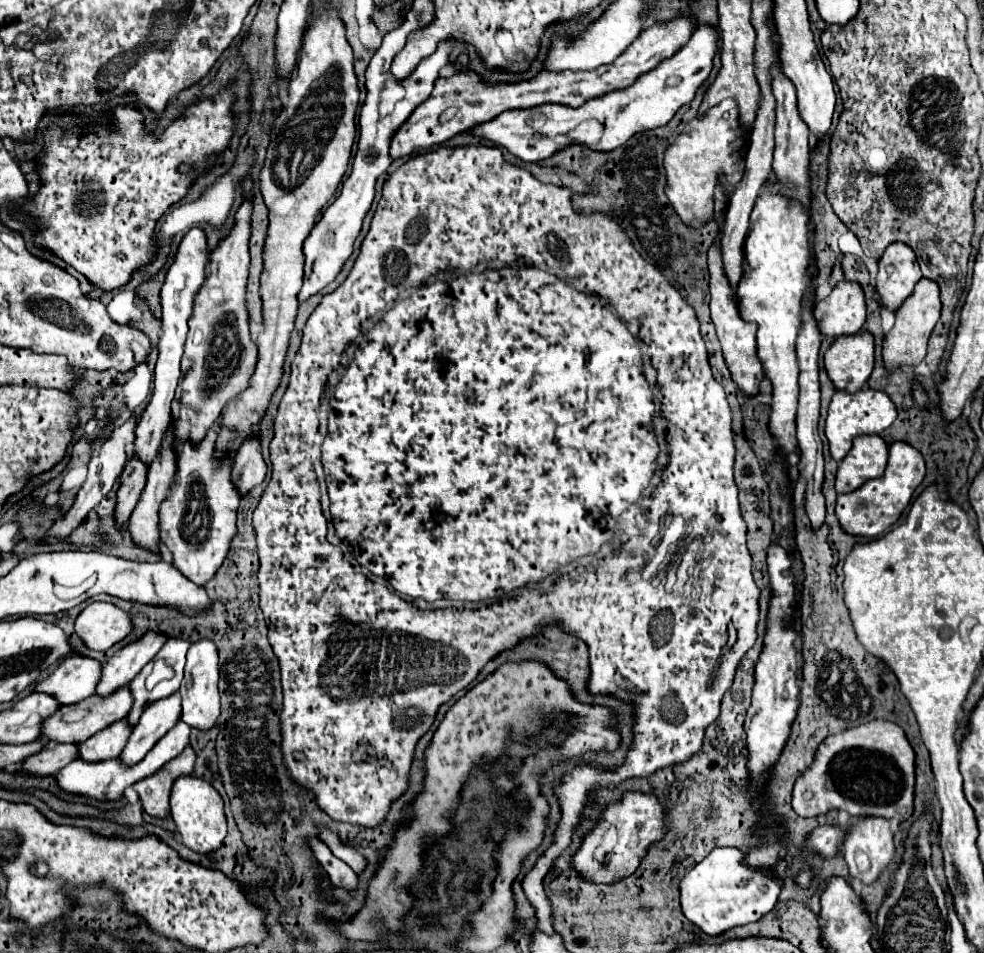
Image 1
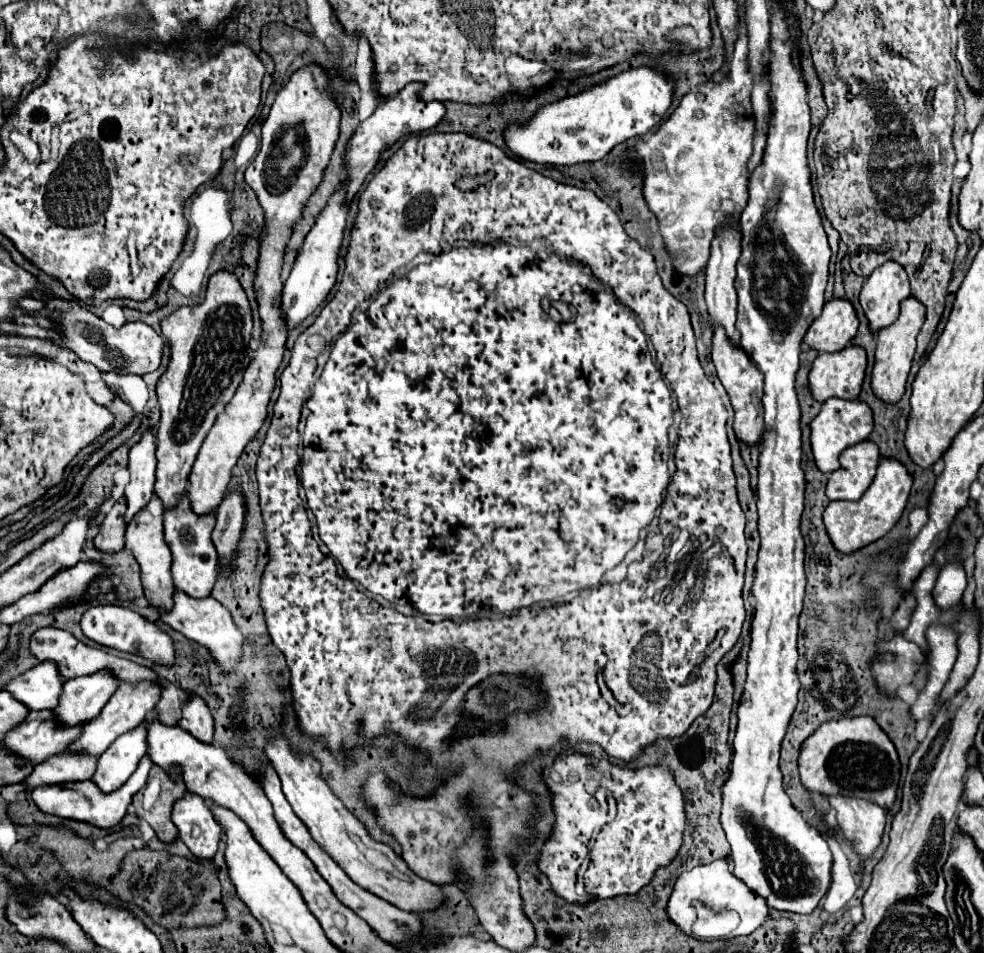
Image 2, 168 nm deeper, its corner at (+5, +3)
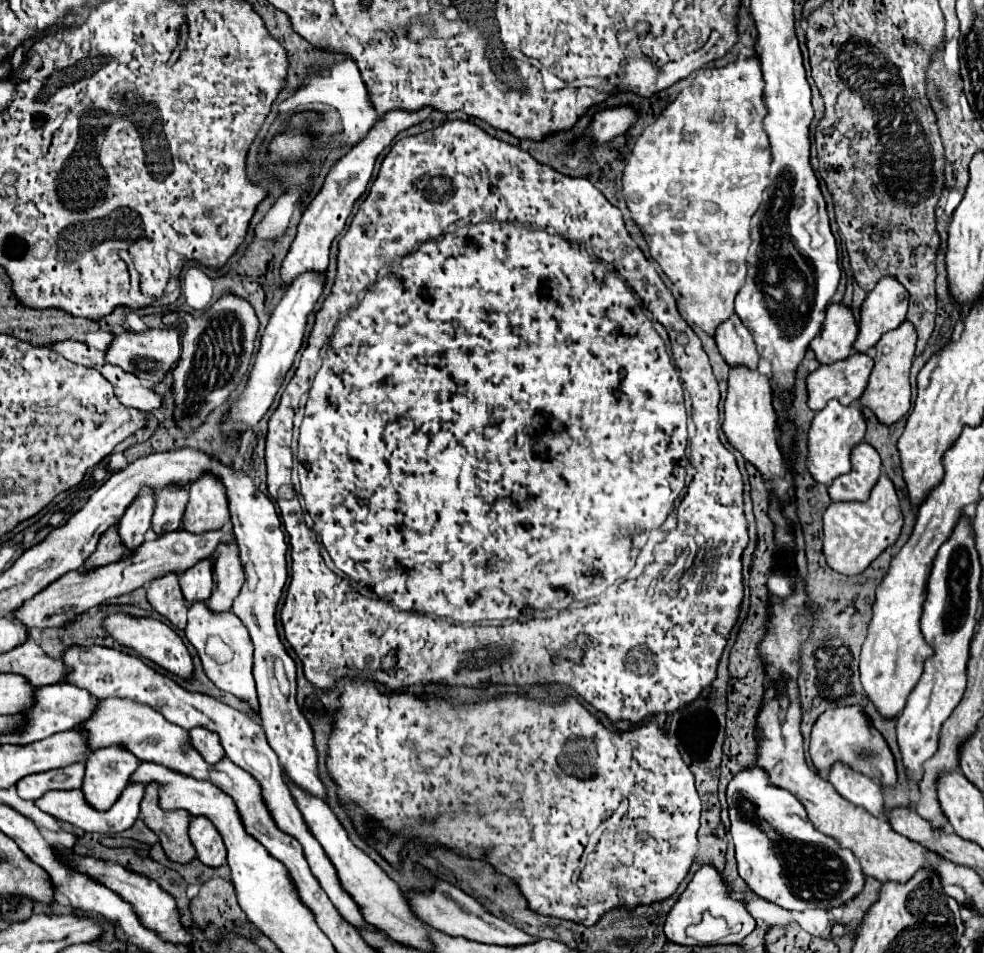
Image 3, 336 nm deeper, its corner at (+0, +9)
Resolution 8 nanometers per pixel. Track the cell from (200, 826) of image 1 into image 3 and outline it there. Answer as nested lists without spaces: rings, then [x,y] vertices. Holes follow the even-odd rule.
[[[206,816],[192,818],[188,832],[200,862],[204,862],[206,866],[220,866],[226,860],[226,848],[222,836]]]

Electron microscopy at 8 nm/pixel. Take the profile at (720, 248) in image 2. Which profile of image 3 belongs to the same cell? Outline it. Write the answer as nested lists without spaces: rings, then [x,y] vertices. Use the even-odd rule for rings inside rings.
[[[732,314],[728,320],[718,324],[714,338],[720,354],[730,366],[738,366],[738,364],[744,364],[748,368],[758,366],[760,356],[756,352],[754,338],[750,330],[740,322],[738,314]]]

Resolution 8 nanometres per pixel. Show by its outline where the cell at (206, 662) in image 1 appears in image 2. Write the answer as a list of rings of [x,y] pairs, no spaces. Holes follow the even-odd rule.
[[[195,694],[187,700],[179,726],[205,744],[213,742],[213,732],[215,732],[213,730],[213,716],[211,716],[209,708],[205,706],[205,702]]]

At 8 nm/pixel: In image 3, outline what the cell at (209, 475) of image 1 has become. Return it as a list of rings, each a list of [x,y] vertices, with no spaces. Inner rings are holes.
[[[204,558],[180,574],[180,588],[188,602],[210,598],[212,586],[214,586],[212,568],[214,568],[212,560]]]

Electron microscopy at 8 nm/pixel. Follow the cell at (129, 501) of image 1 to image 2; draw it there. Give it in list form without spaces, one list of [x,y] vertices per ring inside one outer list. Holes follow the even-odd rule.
[[[121,498],[99,524],[99,534],[93,538],[93,544],[97,550],[105,554],[115,554],[123,550],[125,546],[123,514],[125,514],[125,498]]]

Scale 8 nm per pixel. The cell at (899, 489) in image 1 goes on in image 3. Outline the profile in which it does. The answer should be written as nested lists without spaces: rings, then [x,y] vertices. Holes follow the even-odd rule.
[[[882,474],[864,502],[832,502],[824,512],[824,554],[828,564],[842,574],[860,574],[884,548],[892,546],[900,534],[902,520],[884,520],[884,510],[898,506],[898,494],[892,480]]]

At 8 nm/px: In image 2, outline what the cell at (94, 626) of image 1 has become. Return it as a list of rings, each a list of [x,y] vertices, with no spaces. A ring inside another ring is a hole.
[[[115,604],[91,606],[83,614],[81,628],[83,628],[83,634],[87,638],[91,638],[93,642],[97,642],[101,646],[115,648],[115,650],[129,652],[129,654],[137,654],[137,656],[143,656],[143,658],[147,658],[155,664],[161,664],[161,666],[173,666],[175,664],[175,648],[173,648],[171,636],[129,608],[115,606]]]

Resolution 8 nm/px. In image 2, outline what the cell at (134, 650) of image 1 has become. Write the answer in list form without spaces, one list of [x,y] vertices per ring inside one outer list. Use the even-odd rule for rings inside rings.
[[[109,670],[67,680],[61,690],[61,702],[57,708],[53,708],[55,724],[73,728],[85,720],[91,720],[93,716],[99,716],[117,686],[119,680]]]

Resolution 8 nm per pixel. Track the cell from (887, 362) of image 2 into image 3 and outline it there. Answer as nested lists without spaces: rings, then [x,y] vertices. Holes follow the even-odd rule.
[[[904,320],[896,330],[886,332],[878,344],[876,344],[876,356],[874,356],[874,368],[870,374],[870,382],[860,398],[862,406],[868,406],[880,422],[892,424],[894,420],[900,420],[910,410],[910,366],[914,358],[916,348],[916,330],[914,326]]]

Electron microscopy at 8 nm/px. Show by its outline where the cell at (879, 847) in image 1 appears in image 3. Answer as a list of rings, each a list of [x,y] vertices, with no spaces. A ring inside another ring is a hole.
[[[834,764],[834,768],[828,774],[828,782],[850,804],[866,808],[872,816],[882,816],[884,796],[882,796],[882,788],[874,780],[858,772],[852,772],[848,766]]]

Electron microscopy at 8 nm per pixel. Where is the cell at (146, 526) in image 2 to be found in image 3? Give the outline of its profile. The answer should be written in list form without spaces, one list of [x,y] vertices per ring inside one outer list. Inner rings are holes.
[[[168,572],[162,578],[156,578],[148,586],[148,602],[156,612],[160,612],[164,618],[168,618],[174,626],[180,630],[186,626],[186,612],[188,602],[184,600],[178,584],[178,574]]]

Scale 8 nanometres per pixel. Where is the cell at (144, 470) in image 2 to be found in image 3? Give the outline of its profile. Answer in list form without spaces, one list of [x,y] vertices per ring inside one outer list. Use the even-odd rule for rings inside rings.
[[[142,486],[130,508],[126,508],[120,520],[120,536],[128,550],[138,548],[144,542],[144,534],[150,530],[150,518],[154,512],[154,490]]]

